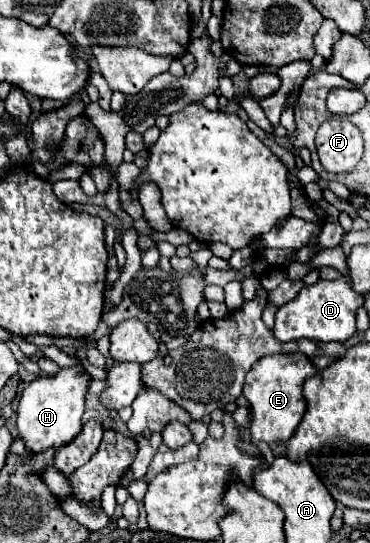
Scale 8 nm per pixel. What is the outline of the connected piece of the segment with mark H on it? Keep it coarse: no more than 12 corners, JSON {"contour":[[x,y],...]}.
{"contour":[[62,368],[32,380],[16,428],[30,452],[82,428],[90,376]]}

